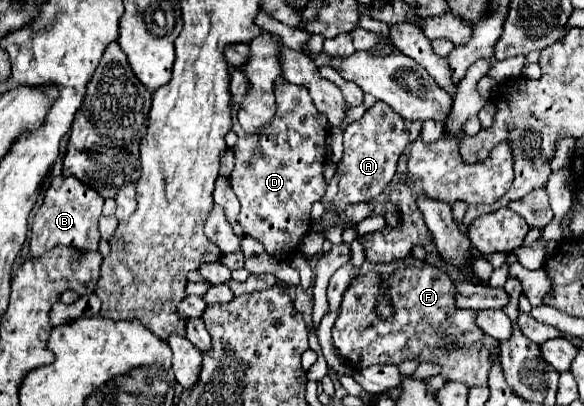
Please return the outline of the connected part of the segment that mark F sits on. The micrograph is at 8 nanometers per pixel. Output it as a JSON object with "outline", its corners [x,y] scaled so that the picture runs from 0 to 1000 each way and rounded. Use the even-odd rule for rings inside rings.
{"outline":[[[726,645],[719,660],[692,655],[671,675],[627,670],[610,680],[592,714],[586,764],[568,808],[568,842],[603,911],[620,911],[637,897],[685,901],[692,887],[716,887],[753,901],[753,926],[767,941],[774,936],[798,951],[836,951],[836,916],[842,901],[842,877],[853,867],[853,837],[839,833],[825,808],[818,808],[815,778],[818,764],[784,764],[784,754],[777,754],[777,700],[747,655]],[[654,724],[664,724],[671,754],[671,773],[661,788],[651,788],[644,768]]]}

